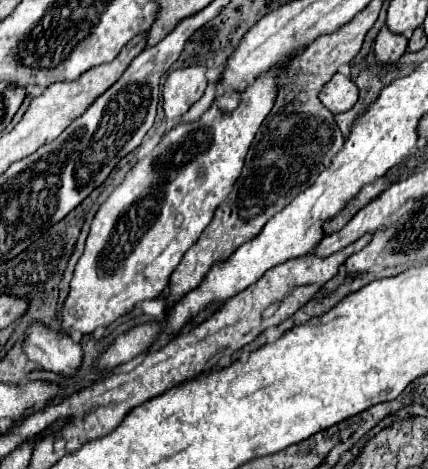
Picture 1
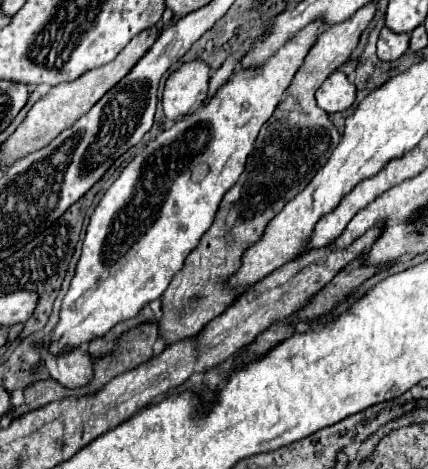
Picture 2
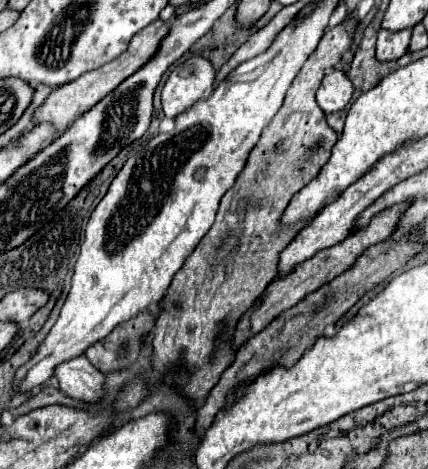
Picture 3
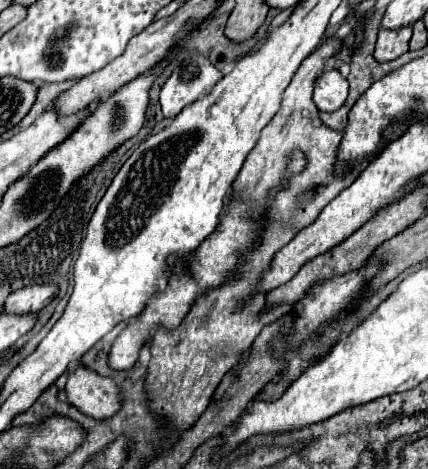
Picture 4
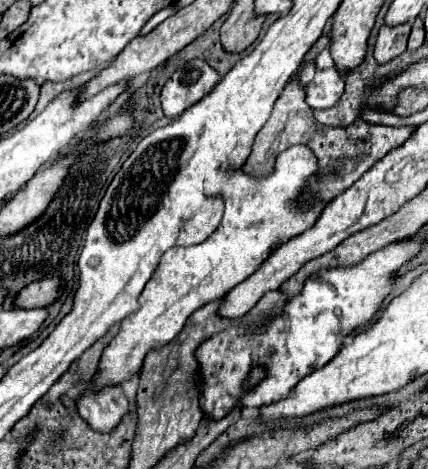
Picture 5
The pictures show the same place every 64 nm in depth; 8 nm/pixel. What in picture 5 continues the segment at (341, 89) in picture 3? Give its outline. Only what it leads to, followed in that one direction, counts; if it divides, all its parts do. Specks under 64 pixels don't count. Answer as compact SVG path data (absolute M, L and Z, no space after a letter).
M336 68L316 70L314 78L304 86L304 92L310 108L332 108L344 92L344 78Z

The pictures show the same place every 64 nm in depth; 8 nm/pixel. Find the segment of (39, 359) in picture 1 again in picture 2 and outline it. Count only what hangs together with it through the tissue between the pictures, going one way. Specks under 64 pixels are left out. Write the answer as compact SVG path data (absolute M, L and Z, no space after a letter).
M42 344L38 350L50 376L58 380L64 388L84 388L92 382L94 370L86 348L76 348L76 352L72 350L72 352L66 352L64 356L48 354L46 344Z

